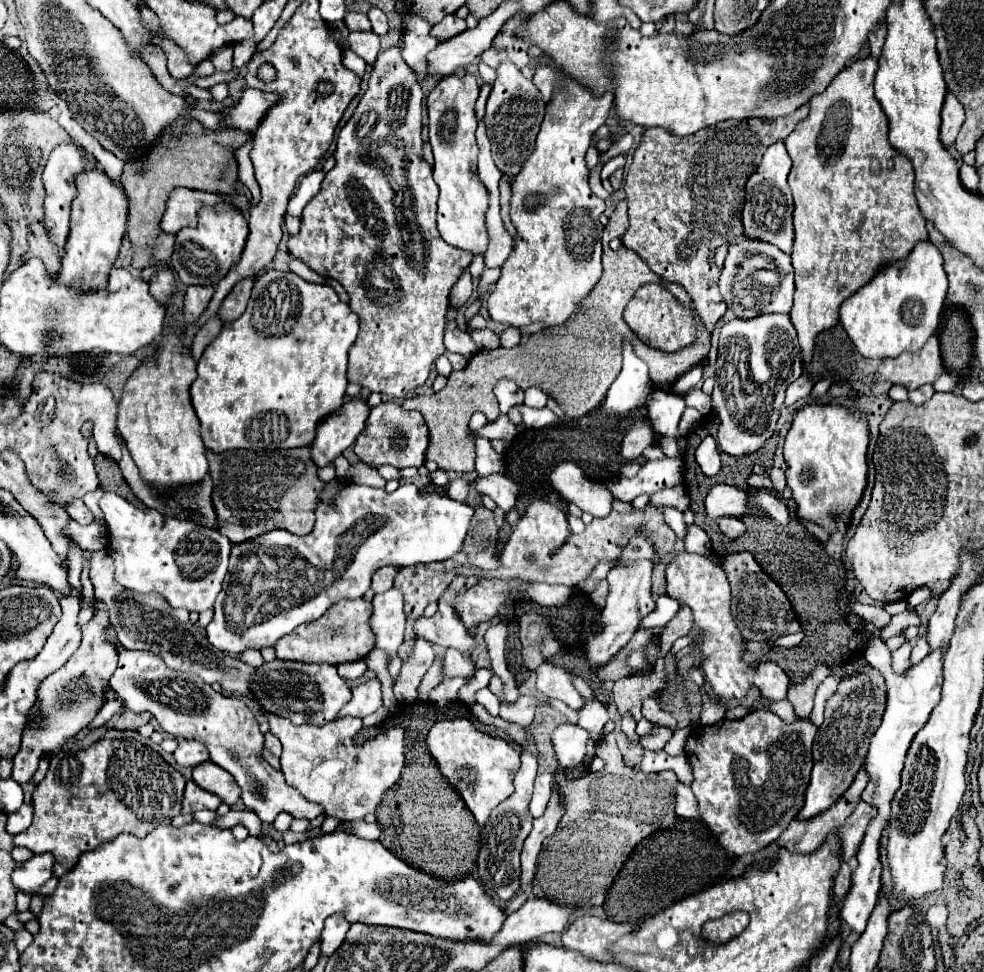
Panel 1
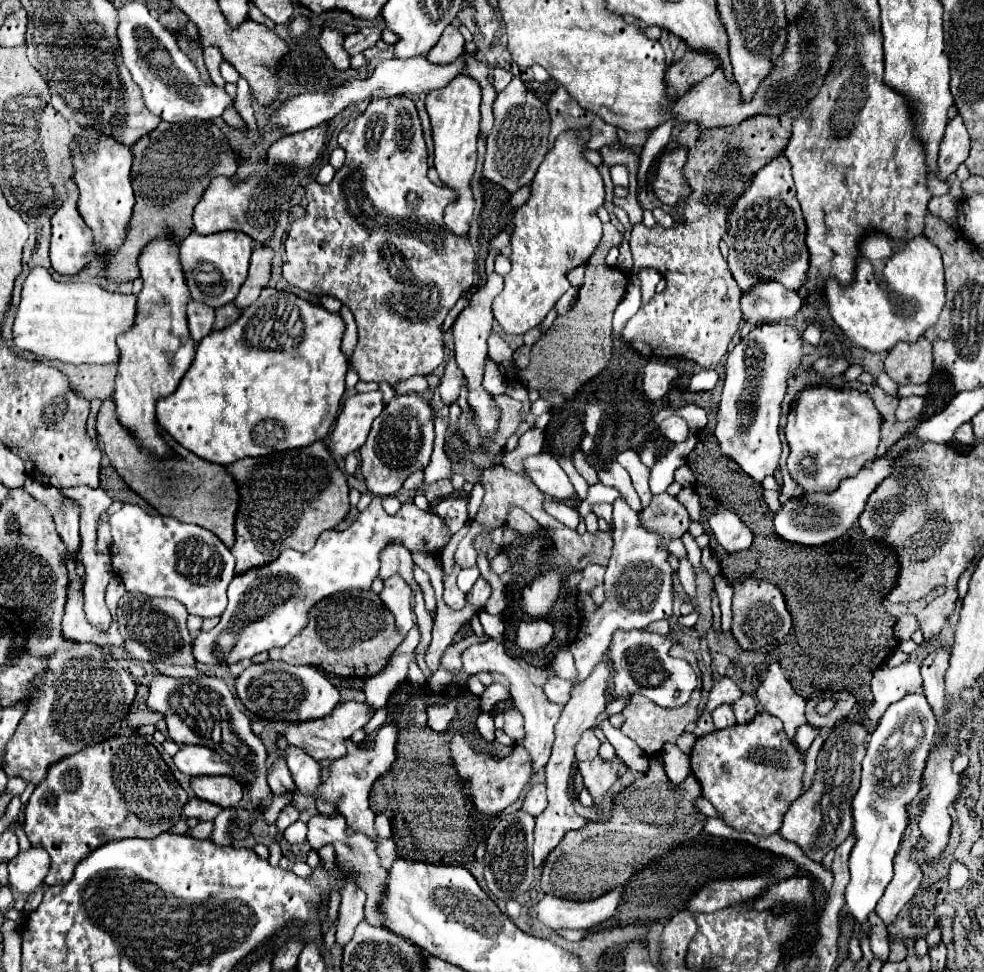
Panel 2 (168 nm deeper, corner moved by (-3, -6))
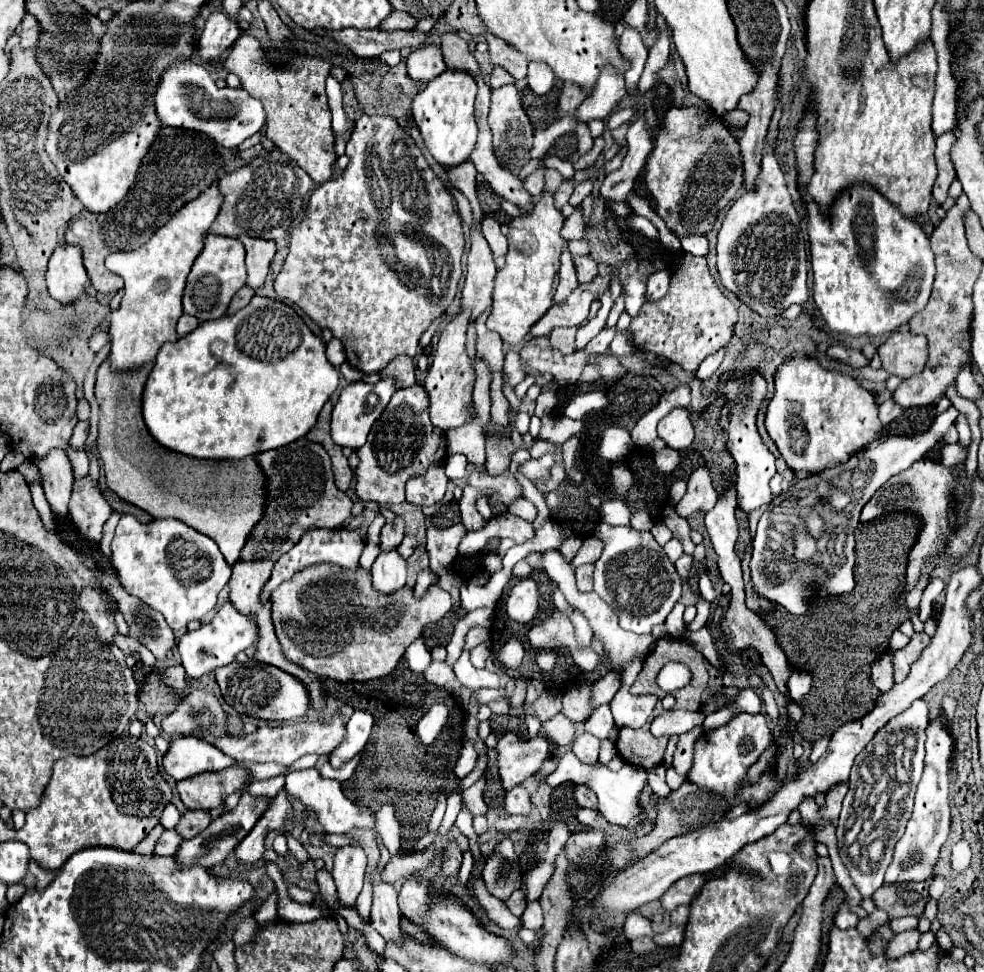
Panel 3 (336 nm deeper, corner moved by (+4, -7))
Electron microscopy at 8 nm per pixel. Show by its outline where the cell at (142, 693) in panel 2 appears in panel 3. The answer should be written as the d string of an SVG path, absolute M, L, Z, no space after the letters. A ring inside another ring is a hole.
M149 674L145 678L145 686L143 686L143 692L139 694L139 702L145 706L145 712L149 716L155 716L155 714L171 714L175 710L175 700L177 700L177 692L169 690L159 674Z

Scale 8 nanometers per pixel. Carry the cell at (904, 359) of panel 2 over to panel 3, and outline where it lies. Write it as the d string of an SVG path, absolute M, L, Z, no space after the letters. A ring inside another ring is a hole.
M909 330L893 332L883 346L879 346L879 358L883 368L891 376L903 380L919 374L927 362L927 338L913 336Z

